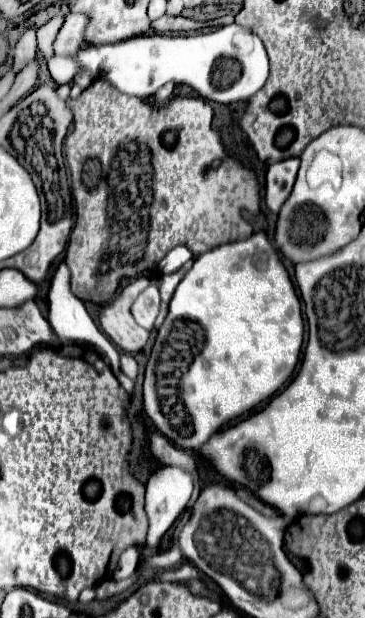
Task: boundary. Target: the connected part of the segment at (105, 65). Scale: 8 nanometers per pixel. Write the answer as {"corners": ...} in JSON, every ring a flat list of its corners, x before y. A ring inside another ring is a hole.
{"corners":[[229,24,217,28,207,34,195,34,195,36,139,36,131,38,119,44,105,44,105,46,89,46,81,48,75,56,53,56,49,58,49,72,51,78,57,84,71,84,77,74,83,70,89,70,91,76,97,80,109,82,113,88,121,90,129,96,149,98,155,94,157,88,161,88,167,82,173,84,187,84,195,92,199,92,203,98,217,102,217,104,231,104,239,100,249,100,261,86,265,84,269,76,269,58,265,52,265,46,257,34,253,34,247,28,241,28,239,24]]}

